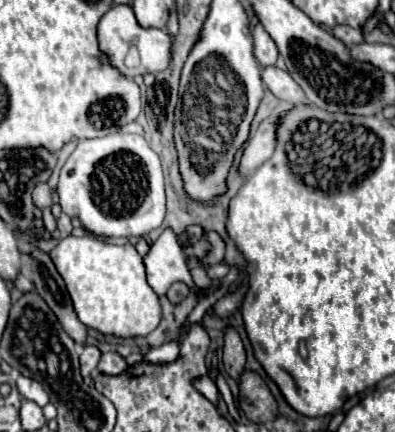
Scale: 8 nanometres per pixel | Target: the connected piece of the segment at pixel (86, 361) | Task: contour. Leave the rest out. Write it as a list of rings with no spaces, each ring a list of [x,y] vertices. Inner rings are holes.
[[[84,347],[84,351],[80,353],[80,373],[82,373],[82,377],[90,377],[100,355],[102,353],[98,351],[98,347]]]

